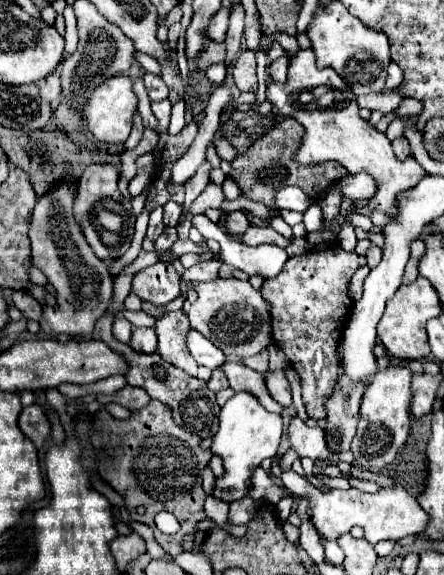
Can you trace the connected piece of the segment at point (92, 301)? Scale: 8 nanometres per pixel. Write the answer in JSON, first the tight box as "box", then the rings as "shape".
{"box":[30,179,114,333],"shape":[[[64,179],[38,197],[32,223],[30,223],[30,241],[32,241],[32,265],[36,265],[58,293],[58,309],[44,307],[40,327],[44,333],[90,333],[100,315],[104,315],[112,303],[114,279],[108,273],[108,267],[98,259],[80,225],[74,219],[72,205],[76,199],[78,185],[74,179]]]}

